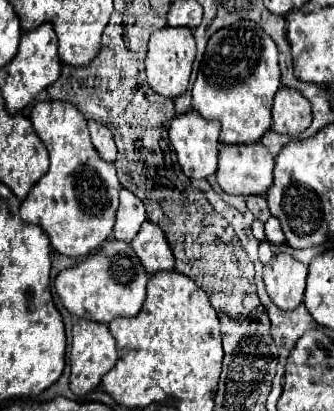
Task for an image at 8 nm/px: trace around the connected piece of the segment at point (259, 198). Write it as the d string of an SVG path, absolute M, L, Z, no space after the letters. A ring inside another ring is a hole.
M249 195L249 197L247 197L247 209L249 209L259 221L263 221L263 223L271 217L269 207L267 207L267 201L265 201L265 195Z

